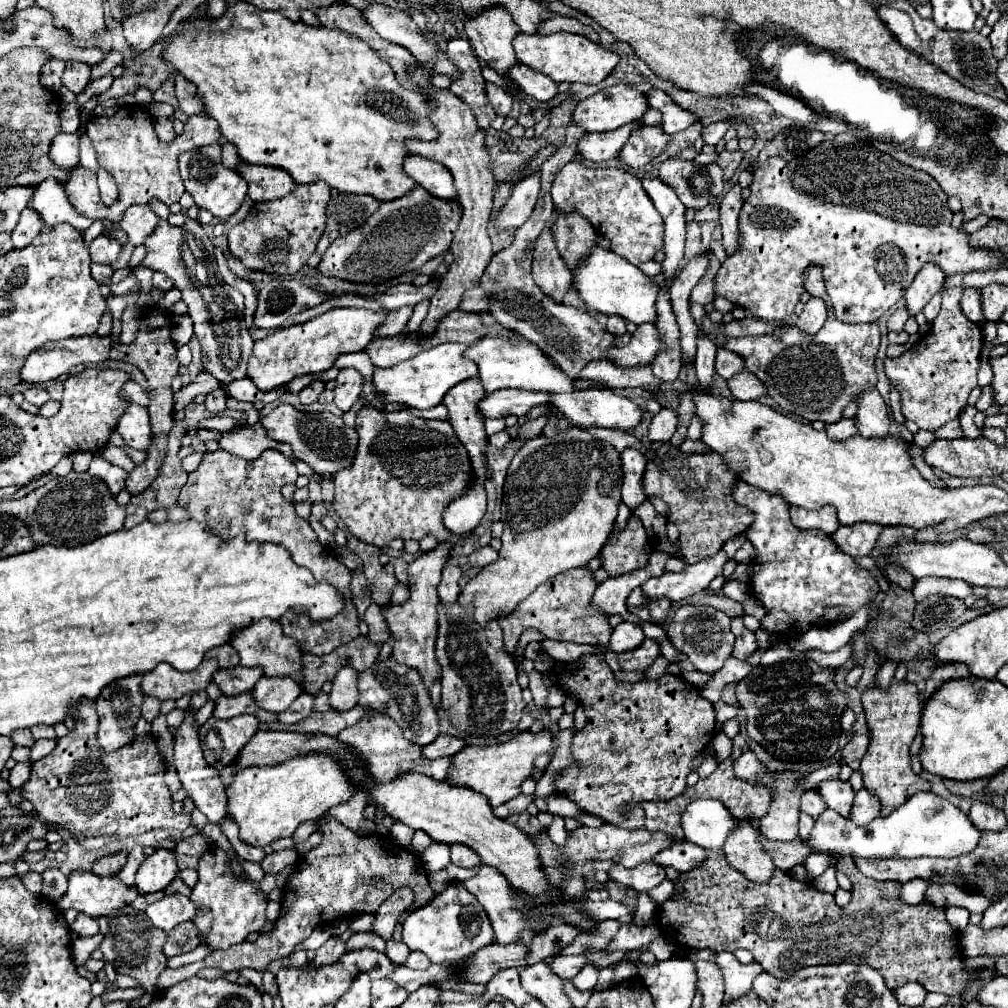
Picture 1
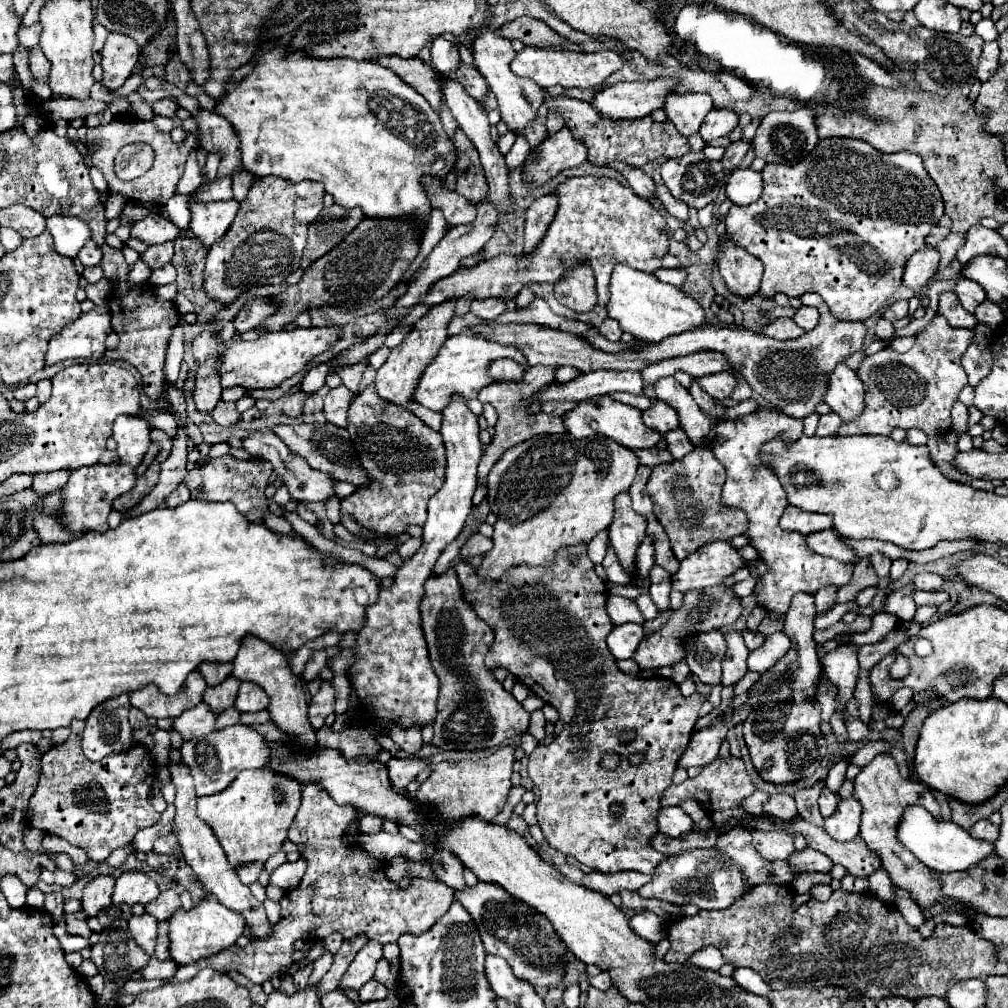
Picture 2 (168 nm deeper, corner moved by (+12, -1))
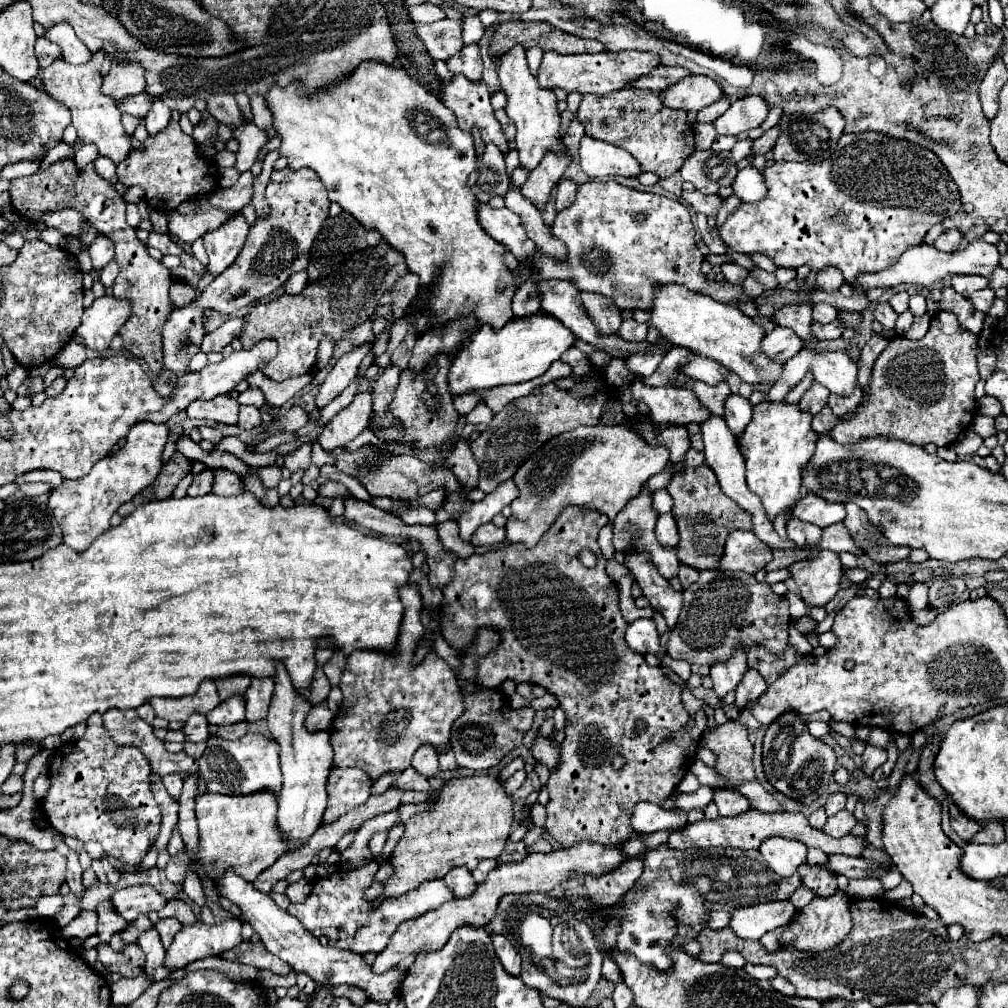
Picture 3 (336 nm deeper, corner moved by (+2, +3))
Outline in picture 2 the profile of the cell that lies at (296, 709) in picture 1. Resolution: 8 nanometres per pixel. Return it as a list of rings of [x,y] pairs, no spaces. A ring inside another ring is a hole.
[[[261,710],[261,712],[247,712],[247,714],[241,714],[241,724],[247,724],[247,726],[257,726],[257,724],[265,724],[271,720],[271,714],[269,710]]]

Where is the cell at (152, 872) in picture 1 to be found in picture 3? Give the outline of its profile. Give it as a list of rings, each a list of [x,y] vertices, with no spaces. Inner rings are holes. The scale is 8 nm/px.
[[[131,886],[111,894],[111,906],[123,916],[125,922],[135,922],[139,914],[161,910],[167,900],[153,886]]]

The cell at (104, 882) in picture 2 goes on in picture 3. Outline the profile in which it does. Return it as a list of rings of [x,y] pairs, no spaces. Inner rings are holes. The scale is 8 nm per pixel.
[[[105,900],[105,902],[99,904],[97,914],[99,914],[99,930],[97,930],[97,936],[101,938],[101,942],[109,944],[113,934],[119,934],[121,930],[125,930],[127,922],[117,916],[117,912],[113,910],[113,906],[111,906],[109,900]]]

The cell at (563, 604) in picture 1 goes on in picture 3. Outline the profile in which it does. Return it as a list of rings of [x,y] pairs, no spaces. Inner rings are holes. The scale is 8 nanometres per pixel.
[[[569,506],[569,510],[565,510],[565,514],[561,514],[561,518],[557,518],[557,522],[553,522],[553,526],[543,534],[541,542],[537,542],[537,546],[533,548],[525,548],[525,546],[503,546],[499,550],[489,550],[485,554],[473,554],[469,558],[457,560],[455,562],[455,576],[453,580],[443,588],[443,598],[445,598],[445,612],[441,614],[441,632],[443,638],[449,642],[451,648],[457,646],[469,646],[469,642],[473,642],[473,634],[477,634],[477,630],[481,628],[491,628],[497,630],[497,634],[501,634],[501,646],[497,646],[497,650],[493,654],[489,654],[489,658],[481,658],[481,662],[477,662],[477,684],[485,686],[485,688],[497,688],[501,686],[501,682],[505,680],[513,680],[515,684],[521,682],[529,682],[529,684],[537,684],[543,686],[547,692],[553,692],[559,700],[561,710],[565,712],[567,724],[565,724],[565,740],[561,744],[561,758],[559,758],[559,768],[549,776],[547,782],[547,790],[551,794],[547,808],[547,824],[545,830],[551,834],[551,838],[555,838],[555,842],[559,842],[563,848],[569,848],[577,842],[599,842],[605,846],[615,846],[621,844],[625,840],[629,840],[635,832],[629,826],[629,818],[633,812],[633,806],[637,802],[663,802],[681,782],[681,778],[685,776],[689,764],[695,758],[695,748],[697,742],[707,726],[707,716],[705,710],[697,710],[695,714],[689,714],[681,702],[681,686],[671,682],[667,678],[667,670],[663,666],[649,666],[643,658],[643,654],[637,654],[633,650],[629,650],[627,642],[625,642],[625,628],[627,622],[619,610],[619,590],[617,584],[607,576],[605,572],[605,556],[599,550],[597,544],[597,534],[599,530],[609,522],[609,518],[605,518],[605,514],[597,514],[595,510],[577,510],[577,506]],[[581,550],[591,550],[593,554],[597,554],[597,566],[595,568],[587,568],[579,562],[579,552]],[[693,720],[691,730],[687,730],[687,724]],[[637,722],[643,724],[643,732],[637,732]],[[615,754],[621,754],[627,760],[627,766],[623,770],[613,770],[611,768],[611,760]]]

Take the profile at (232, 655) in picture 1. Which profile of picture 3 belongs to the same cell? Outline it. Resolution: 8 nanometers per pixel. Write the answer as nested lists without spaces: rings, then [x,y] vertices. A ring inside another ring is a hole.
[[[227,676],[227,678],[217,678],[215,680],[221,700],[227,700],[231,696],[243,696],[249,682],[251,680],[247,676]]]

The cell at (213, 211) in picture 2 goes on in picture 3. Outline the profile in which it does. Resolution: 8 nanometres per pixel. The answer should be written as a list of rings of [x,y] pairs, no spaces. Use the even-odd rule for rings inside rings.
[[[235,214],[221,228],[205,234],[203,242],[209,256],[207,270],[211,276],[221,274],[225,268],[229,268],[235,262],[235,258],[245,246],[247,232],[249,224],[243,218],[243,214]]]

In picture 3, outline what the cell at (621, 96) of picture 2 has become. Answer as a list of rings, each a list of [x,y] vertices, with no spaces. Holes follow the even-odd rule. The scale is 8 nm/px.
[[[687,76],[675,86],[663,90],[663,100],[667,106],[693,112],[717,102],[721,96],[725,96],[721,84],[709,76]]]

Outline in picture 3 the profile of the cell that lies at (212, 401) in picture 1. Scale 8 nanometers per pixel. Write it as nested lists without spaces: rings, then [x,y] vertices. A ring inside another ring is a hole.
[[[241,406],[239,410],[239,428],[245,430],[253,430],[257,426],[261,426],[261,412],[255,406]]]

